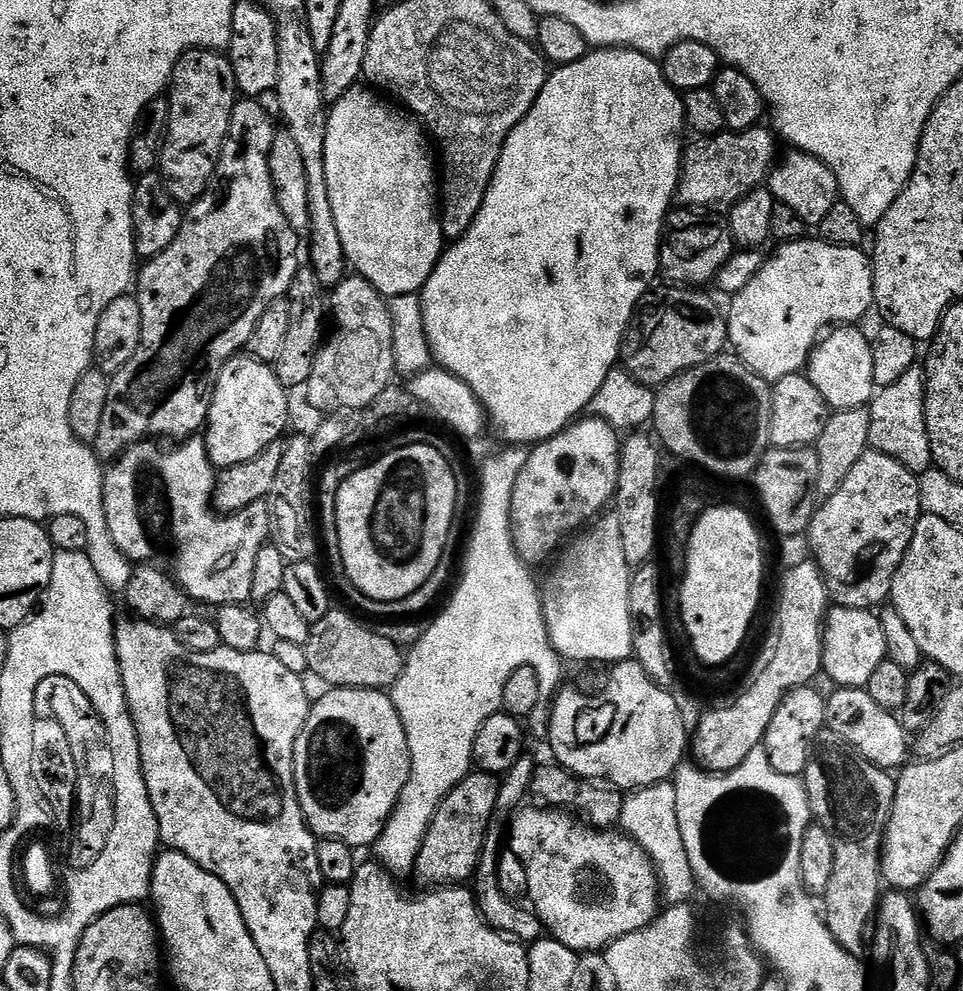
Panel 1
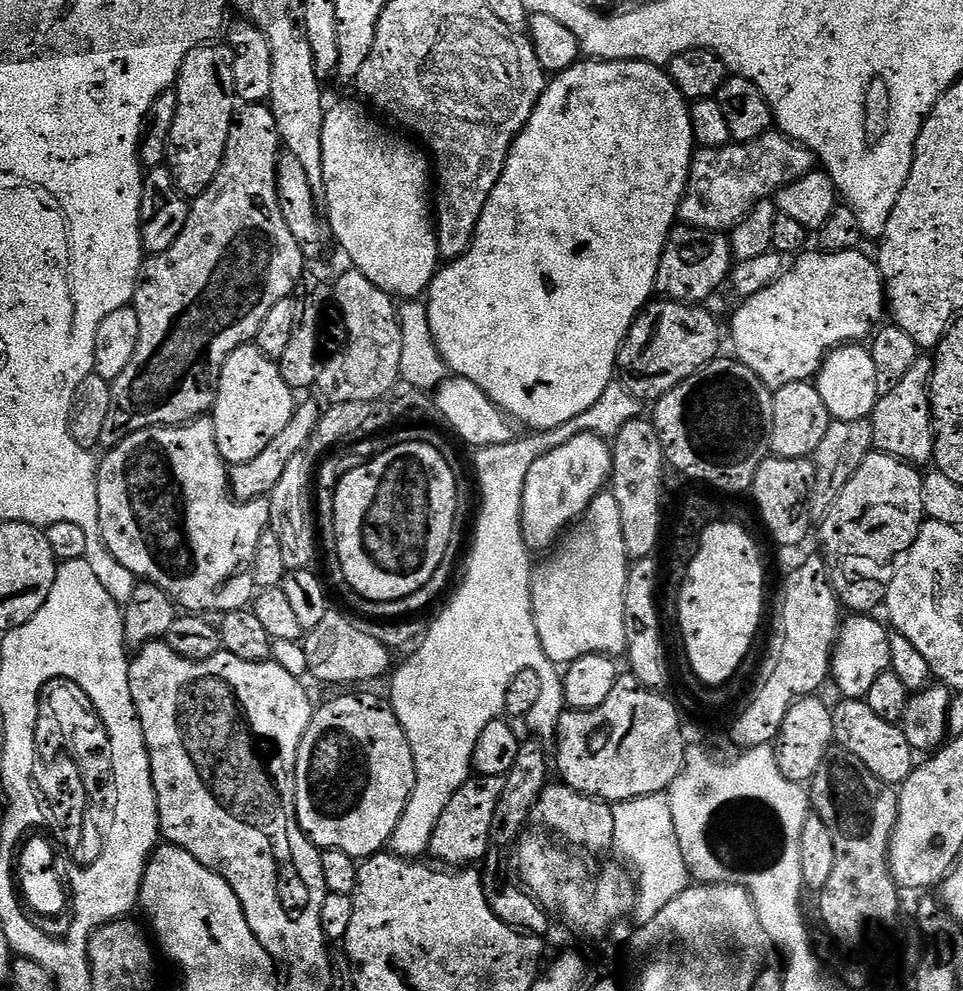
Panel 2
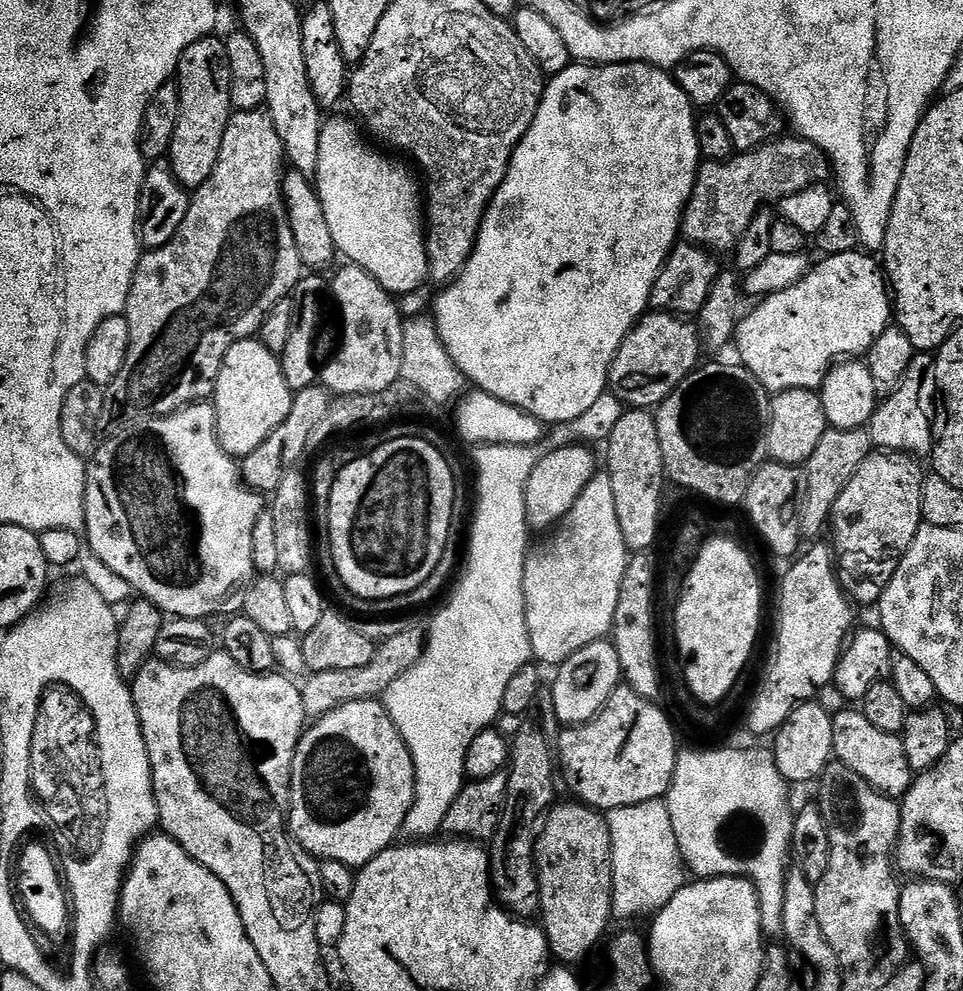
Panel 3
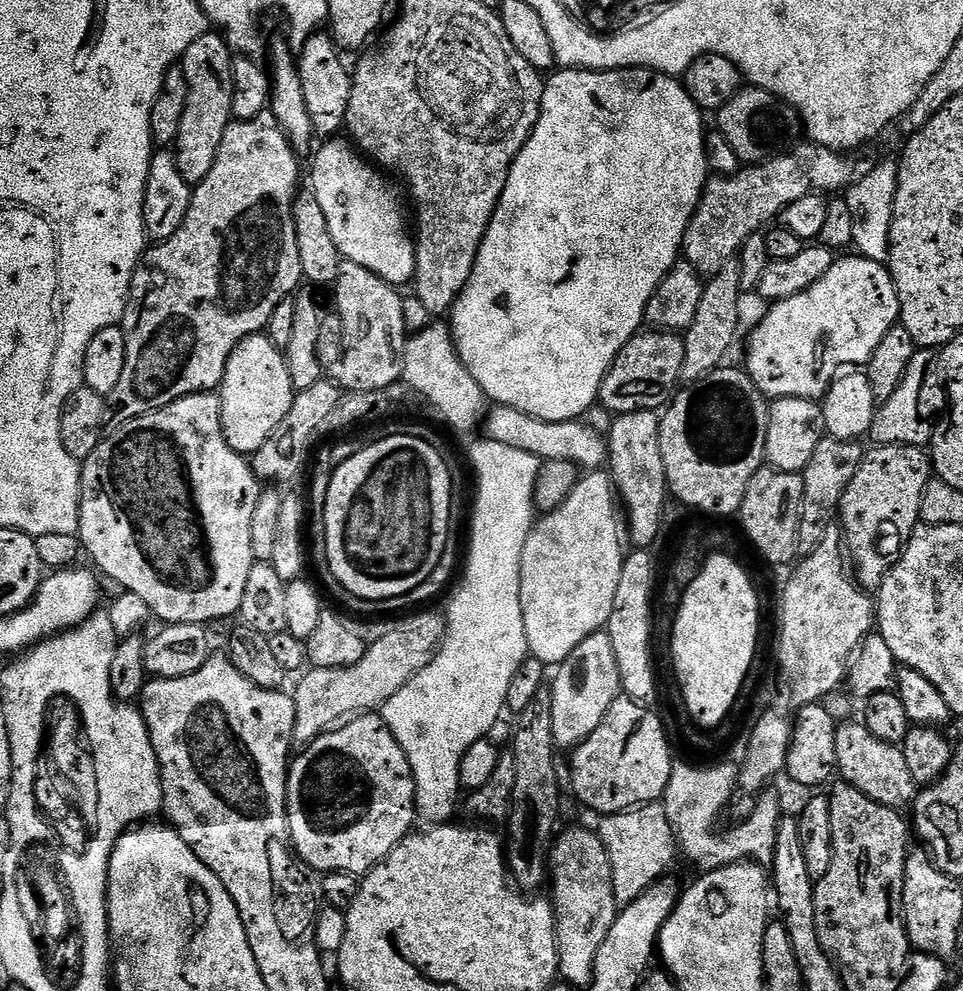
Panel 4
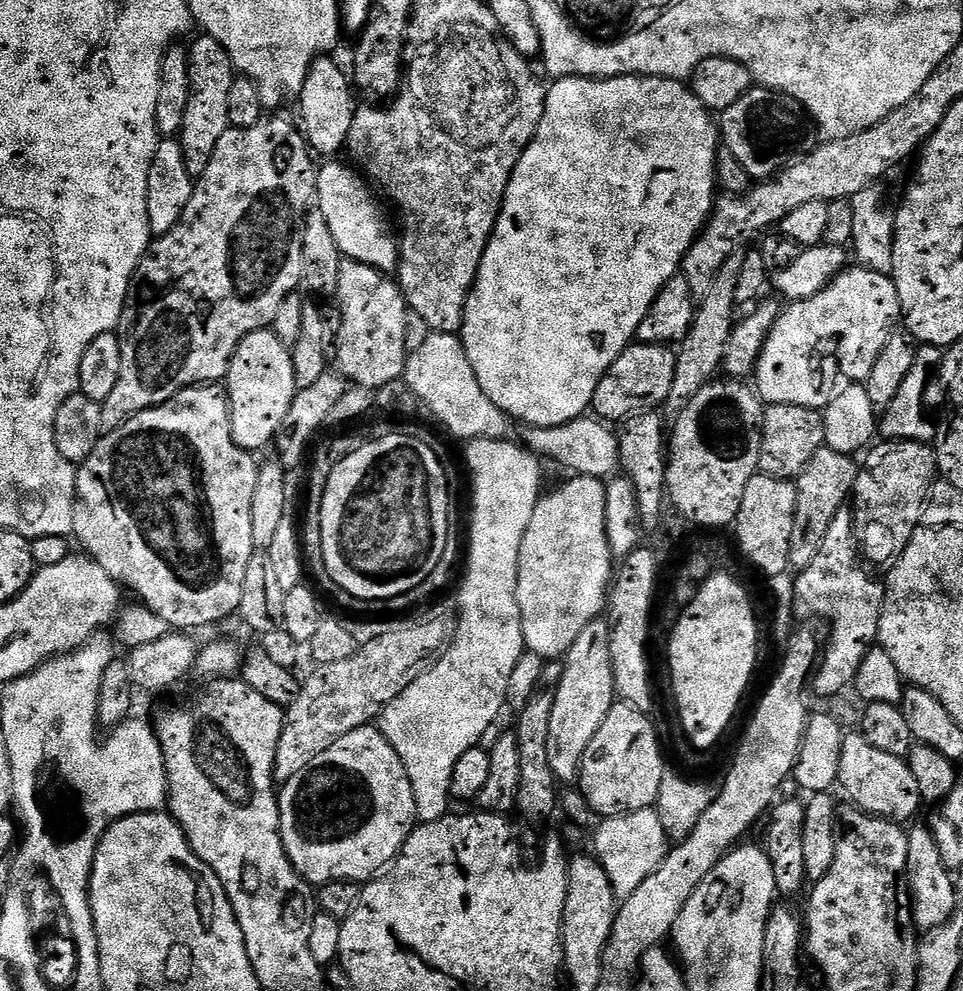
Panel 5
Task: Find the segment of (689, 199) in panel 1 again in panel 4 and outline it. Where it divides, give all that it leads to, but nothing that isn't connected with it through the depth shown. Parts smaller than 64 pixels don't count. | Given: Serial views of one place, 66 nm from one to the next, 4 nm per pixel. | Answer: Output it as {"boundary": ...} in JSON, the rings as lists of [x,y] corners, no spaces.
{"boundary":[[[800,142],[787,154],[771,156],[769,160],[763,160],[760,164],[749,164],[741,167],[740,171],[733,176],[713,175],[704,187],[704,193],[700,204],[696,208],[694,218],[684,235],[684,246],[682,249],[683,259],[690,266],[700,271],[701,276],[710,278],[726,266],[726,262],[737,259],[740,249],[744,247],[746,238],[750,238],[755,232],[761,231],[765,226],[771,225],[779,217],[790,202],[798,202],[798,198],[806,198],[813,194],[839,193],[847,189],[853,183],[852,164],[845,153],[811,142]]]}

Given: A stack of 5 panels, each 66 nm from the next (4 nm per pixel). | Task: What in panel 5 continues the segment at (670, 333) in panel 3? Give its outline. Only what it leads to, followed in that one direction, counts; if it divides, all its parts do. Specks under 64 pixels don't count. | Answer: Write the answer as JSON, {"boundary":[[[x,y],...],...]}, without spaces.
{"boundary":[[[629,344],[598,382],[591,411],[605,422],[623,422],[638,412],[659,409],[668,400],[670,386],[674,386],[675,365],[676,352],[667,344]]]}

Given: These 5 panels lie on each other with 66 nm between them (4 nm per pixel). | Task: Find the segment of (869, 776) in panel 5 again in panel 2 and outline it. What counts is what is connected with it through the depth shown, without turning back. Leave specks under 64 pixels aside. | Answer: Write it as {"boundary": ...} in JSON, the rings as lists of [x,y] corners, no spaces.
{"boundary":[[[845,698],[838,707],[832,710],[834,722],[833,741],[843,751],[849,752],[874,778],[883,784],[899,786],[906,778],[910,778],[914,767],[914,753],[910,742],[906,742],[906,734],[900,724],[886,722],[886,718],[878,718],[874,710],[870,710],[867,699],[850,700]]]}

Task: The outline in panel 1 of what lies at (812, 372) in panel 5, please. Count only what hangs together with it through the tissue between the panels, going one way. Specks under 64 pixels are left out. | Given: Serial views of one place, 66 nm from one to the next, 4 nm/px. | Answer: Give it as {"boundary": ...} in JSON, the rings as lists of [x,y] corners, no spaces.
{"boundary":[[[805,238],[802,240],[791,240],[788,244],[779,245],[775,249],[777,252],[765,259],[763,266],[758,270],[758,274],[754,274],[754,278],[750,278],[750,282],[746,282],[746,286],[741,292],[735,293],[731,297],[732,305],[726,311],[726,323],[728,325],[728,344],[734,349],[735,355],[748,367],[754,374],[758,374],[763,380],[775,382],[786,378],[795,372],[804,372],[808,357],[812,355],[813,348],[816,347],[821,339],[822,333],[829,326],[852,326],[867,314],[868,308],[873,307],[874,301],[872,298],[872,266],[867,255],[864,256],[859,247],[847,248],[845,245],[832,245],[819,238]]]}

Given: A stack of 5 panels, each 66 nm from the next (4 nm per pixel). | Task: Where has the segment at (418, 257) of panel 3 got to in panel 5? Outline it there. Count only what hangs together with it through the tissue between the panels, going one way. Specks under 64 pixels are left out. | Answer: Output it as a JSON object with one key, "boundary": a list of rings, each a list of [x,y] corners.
{"boundary":[[[328,162],[316,174],[315,203],[322,214],[326,214],[326,223],[338,250],[345,258],[368,264],[385,274],[397,271],[400,258],[400,245],[397,233],[392,233],[376,196],[371,192],[369,181],[355,167],[347,168],[340,162]]]}

